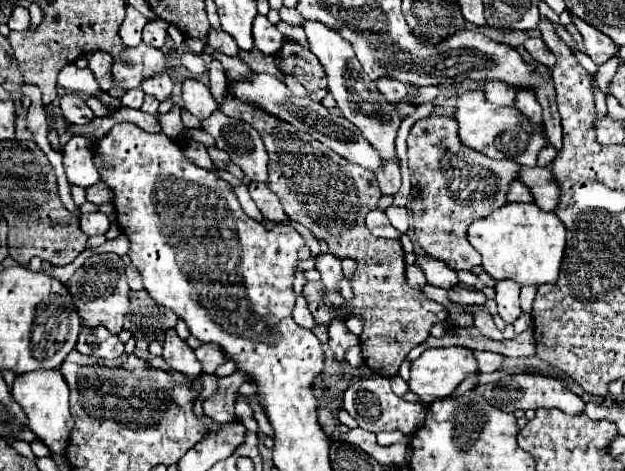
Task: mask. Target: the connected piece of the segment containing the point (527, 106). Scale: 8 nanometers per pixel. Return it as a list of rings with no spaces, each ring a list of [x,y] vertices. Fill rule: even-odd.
[[[517,90],[515,108],[521,110],[533,124],[541,124],[541,106],[533,90]]]

